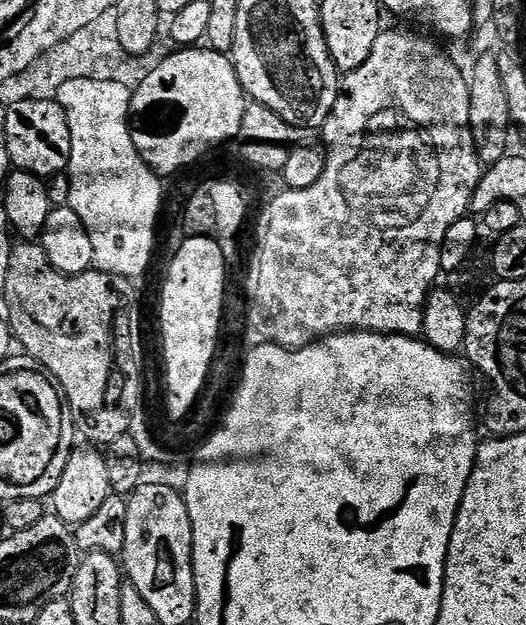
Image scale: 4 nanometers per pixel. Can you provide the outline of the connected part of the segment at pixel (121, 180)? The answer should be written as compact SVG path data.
M75 80L68 81L60 89L57 101L69 121L69 137L71 138L71 165L69 176L71 175L71 188L67 191L66 202L75 210L77 217L85 225L89 233L89 241L93 241L93 257L95 258L94 266L101 271L108 271L114 275L124 275L126 279L132 281L138 280L138 275L143 275L147 271L147 266L151 263L151 254L155 251L155 226L159 223L159 210L163 207L163 187L160 176L152 171L150 165L139 156L139 151L133 145L131 136L131 96L133 91L119 85L117 81L93 81L93 80Z

